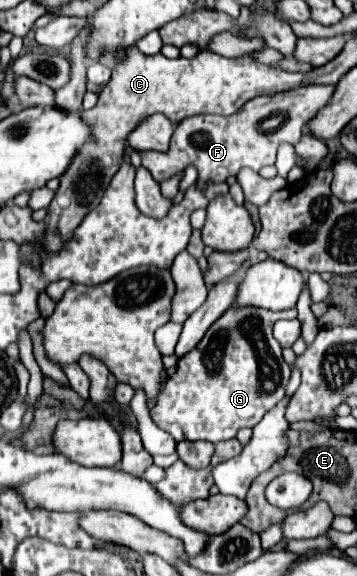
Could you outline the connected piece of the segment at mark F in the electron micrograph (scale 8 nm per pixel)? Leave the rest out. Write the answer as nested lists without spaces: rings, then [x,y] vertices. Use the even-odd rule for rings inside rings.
[[[309,84],[267,98],[257,96],[231,116],[199,114],[185,118],[177,124],[167,152],[141,152],[143,166],[157,182],[161,182],[193,164],[199,172],[199,186],[209,180],[225,182],[229,176],[237,176],[241,168],[251,168],[259,172],[263,166],[275,164],[277,148],[283,142],[295,146],[301,140],[305,124],[313,120],[315,114],[331,100],[333,92],[335,86]]]

